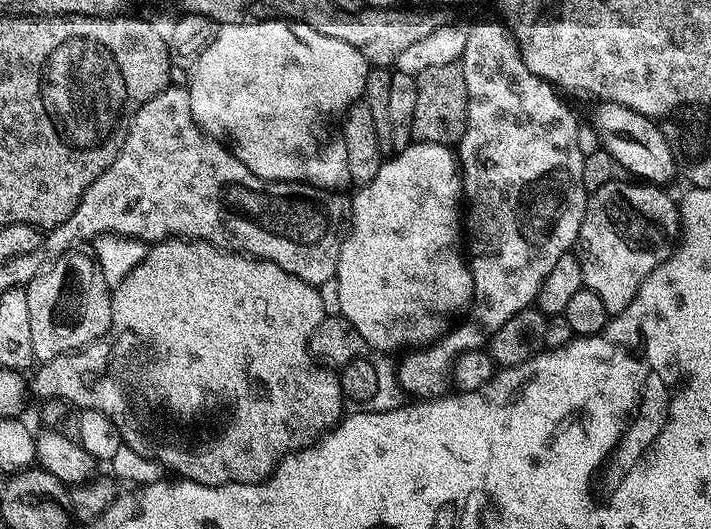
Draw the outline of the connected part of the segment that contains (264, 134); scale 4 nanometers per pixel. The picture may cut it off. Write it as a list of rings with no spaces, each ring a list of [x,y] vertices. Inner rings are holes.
[[[283,20],[259,21],[257,24],[226,25],[217,27],[216,36],[202,50],[202,54],[196,59],[196,63],[190,69],[192,77],[186,81],[188,97],[190,98],[190,110],[192,117],[197,124],[213,140],[223,142],[228,151],[246,166],[258,178],[265,180],[267,176],[300,176],[297,184],[309,184],[311,180],[316,180],[313,189],[329,190],[328,188],[339,189],[344,184],[344,179],[348,180],[348,167],[346,166],[346,148],[340,148],[340,136],[336,136],[336,130],[342,124],[332,124],[332,112],[340,112],[344,104],[355,104],[364,95],[366,78],[368,77],[369,61],[360,49],[342,42],[338,38],[330,38],[326,34],[318,34],[318,30],[310,30],[310,26],[305,24],[291,24]]]

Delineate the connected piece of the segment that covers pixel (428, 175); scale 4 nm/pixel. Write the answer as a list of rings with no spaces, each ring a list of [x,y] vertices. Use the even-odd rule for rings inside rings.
[[[424,141],[412,144],[383,161],[378,174],[369,184],[363,185],[357,191],[359,193],[352,204],[352,232],[348,236],[346,234],[340,244],[340,261],[334,277],[336,300],[340,303],[338,312],[350,322],[350,326],[354,326],[354,330],[358,330],[358,334],[362,334],[362,338],[366,338],[368,348],[372,350],[374,348],[394,348],[400,345],[407,336],[439,335],[464,307],[465,311],[472,303],[472,269],[462,249],[463,181],[455,153],[443,144],[430,144]]]

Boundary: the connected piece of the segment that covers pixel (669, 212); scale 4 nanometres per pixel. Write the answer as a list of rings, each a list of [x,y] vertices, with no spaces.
[[[628,180],[610,182],[591,193],[580,227],[578,248],[582,253],[583,263],[587,265],[584,268],[584,287],[594,290],[598,298],[602,298],[609,317],[617,316],[622,310],[626,310],[626,306],[630,306],[644,279],[659,264],[668,260],[682,235],[679,211],[668,201],[667,194],[656,188],[660,186],[649,186],[644,182],[632,183]]]

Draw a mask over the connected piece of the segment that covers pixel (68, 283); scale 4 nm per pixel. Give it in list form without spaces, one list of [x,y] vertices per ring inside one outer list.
[[[37,274],[26,285],[30,338],[37,361],[78,352],[108,333],[112,324],[112,289],[101,280],[44,280]]]

